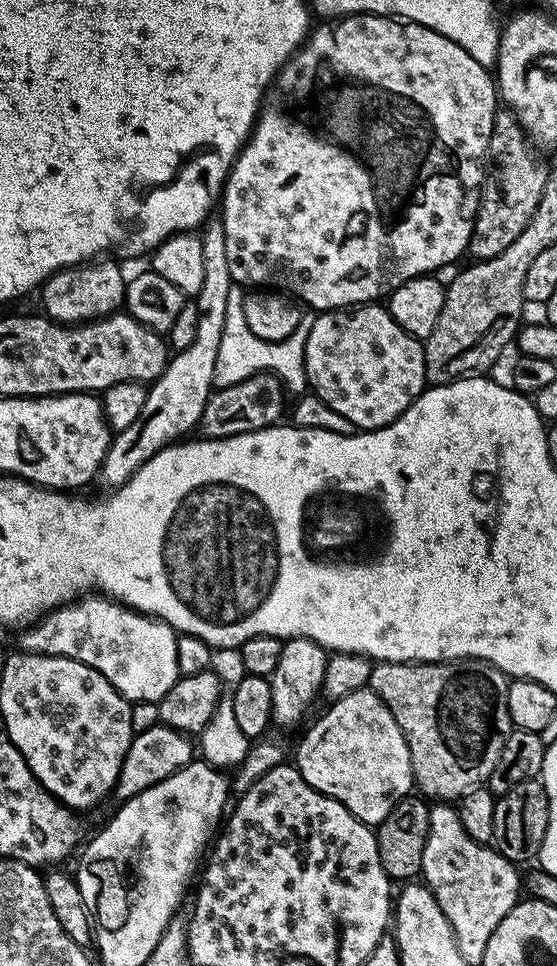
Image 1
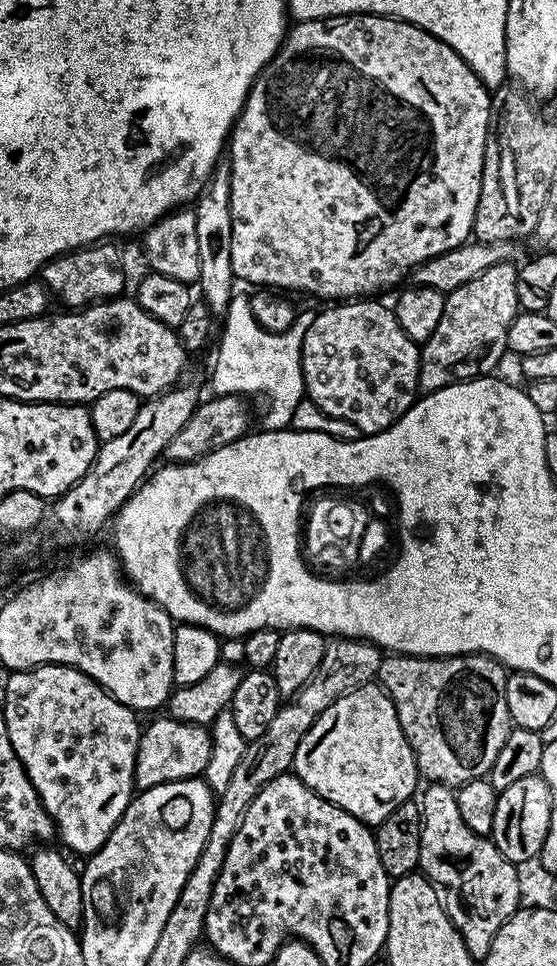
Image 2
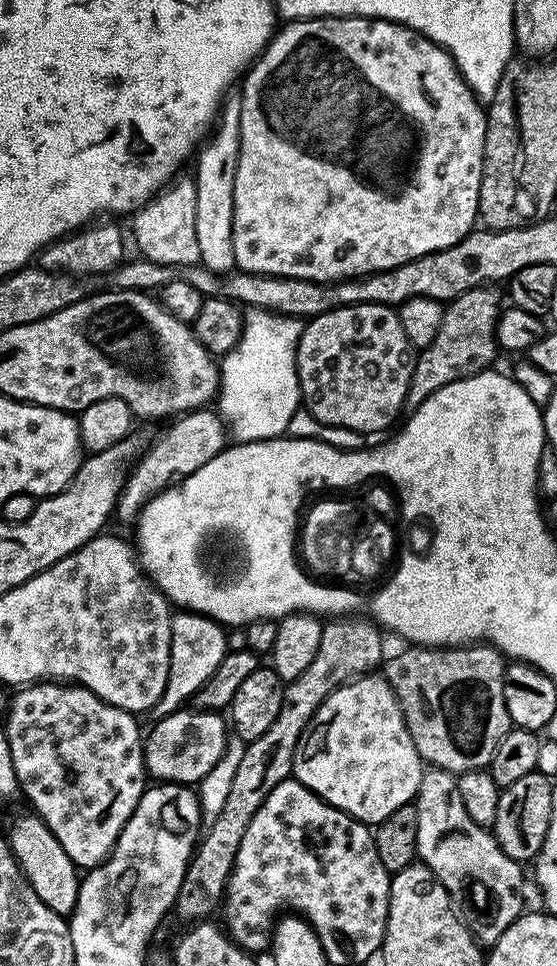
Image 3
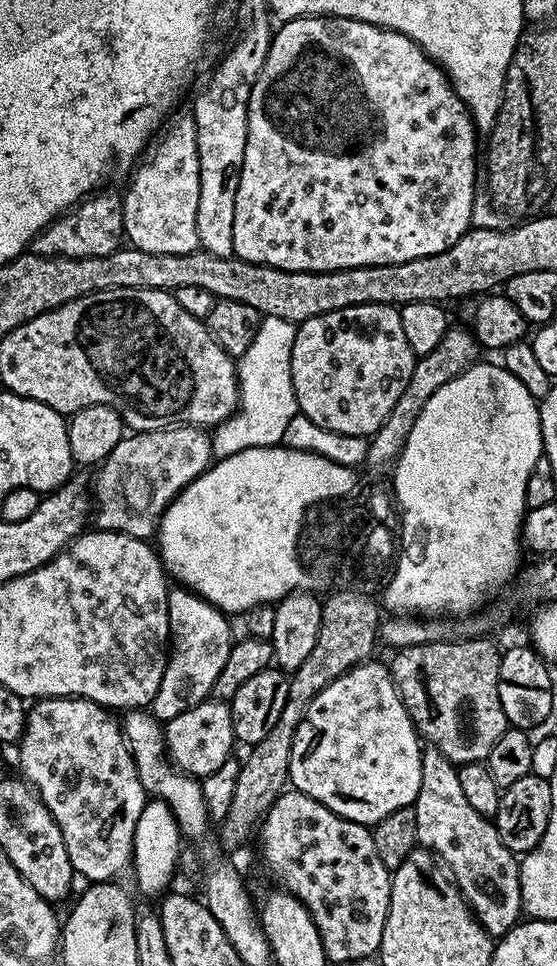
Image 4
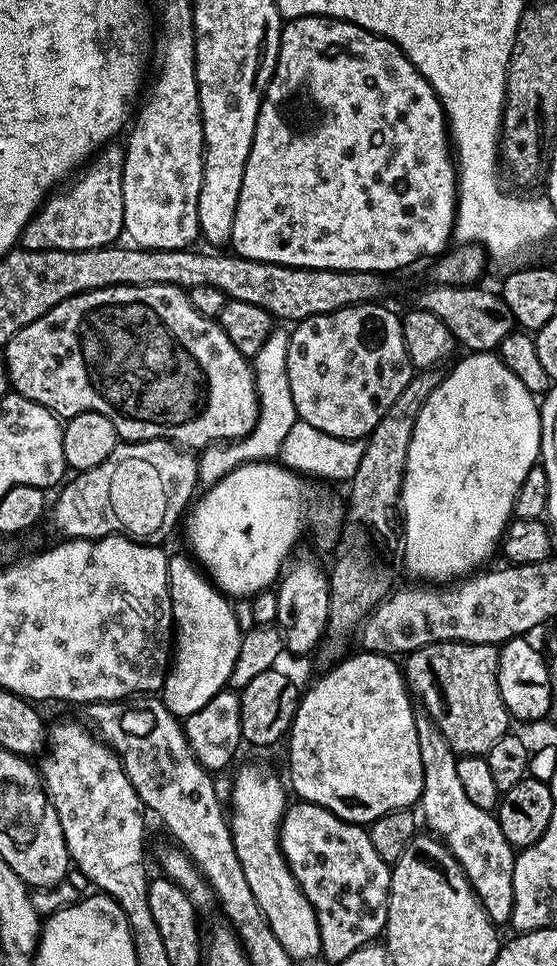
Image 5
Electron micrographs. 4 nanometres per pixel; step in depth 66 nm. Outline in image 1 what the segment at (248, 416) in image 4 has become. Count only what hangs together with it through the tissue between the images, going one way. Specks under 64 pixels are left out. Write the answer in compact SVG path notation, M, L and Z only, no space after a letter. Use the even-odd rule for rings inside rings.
M239 287L230 290L230 302L226 302L226 326L222 334L222 346L218 346L218 362L214 362L214 385L216 388L234 386L259 372L270 372L277 376L289 393L300 394L308 388L304 375L304 347L306 335L295 334L280 343L263 341L250 332L243 312L245 293Z

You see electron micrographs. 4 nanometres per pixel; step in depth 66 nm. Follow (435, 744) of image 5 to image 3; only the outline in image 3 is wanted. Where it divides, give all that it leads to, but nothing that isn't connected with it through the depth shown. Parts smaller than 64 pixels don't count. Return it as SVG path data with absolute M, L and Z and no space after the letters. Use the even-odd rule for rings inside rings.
M429 767L424 773L420 789L416 791L415 805L418 810L418 846L416 855L419 863L428 869L442 882L442 886L452 899L452 906L460 921L470 930L470 934L481 949L491 949L492 945L506 934L506 930L525 911L524 905L524 872L517 861L511 860L498 846L495 835L483 828L462 806L462 794L458 794L457 777L441 768Z

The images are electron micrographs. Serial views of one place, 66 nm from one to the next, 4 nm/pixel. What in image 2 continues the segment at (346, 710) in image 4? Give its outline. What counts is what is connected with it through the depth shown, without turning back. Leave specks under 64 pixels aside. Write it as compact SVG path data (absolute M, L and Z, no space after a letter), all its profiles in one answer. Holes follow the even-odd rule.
M376 682L339 696L334 706L323 712L318 722L310 726L306 738L298 742L298 754L294 754L292 768L294 775L310 786L310 790L369 826L381 824L399 804L413 799L412 791L418 781L416 759L406 742L406 734L402 734L394 702Z

